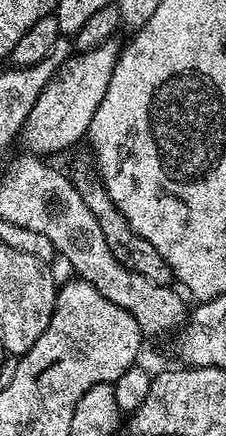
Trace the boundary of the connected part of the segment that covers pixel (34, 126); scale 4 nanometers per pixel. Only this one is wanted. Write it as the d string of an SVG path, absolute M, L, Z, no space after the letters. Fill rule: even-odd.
M111 38L88 52L73 54L50 78L18 135L19 143L24 143L25 153L39 158L52 158L50 156L55 152L64 152L87 137L88 127L92 125L98 106L102 106L102 98L114 74L116 59L122 51L121 45L115 42Z

